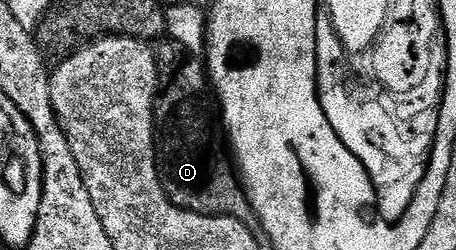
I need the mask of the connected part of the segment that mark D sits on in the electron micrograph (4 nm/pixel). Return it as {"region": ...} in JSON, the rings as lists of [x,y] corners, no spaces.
{"region":[[[169,38],[157,42],[154,50],[158,72],[154,109],[156,166],[160,169],[164,192],[183,211],[193,211],[199,215],[225,215],[249,225],[255,224],[257,217],[252,202],[248,200],[237,172],[230,163],[228,168],[224,160],[226,147],[218,126],[218,100],[205,64]]]}

